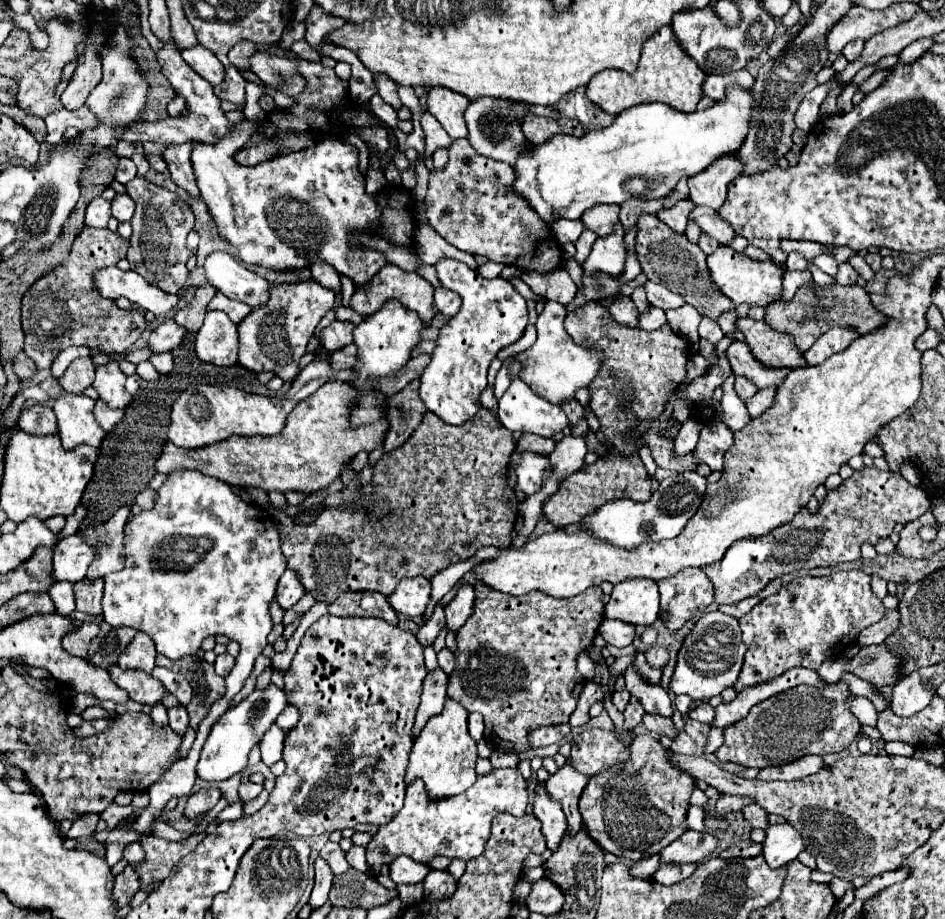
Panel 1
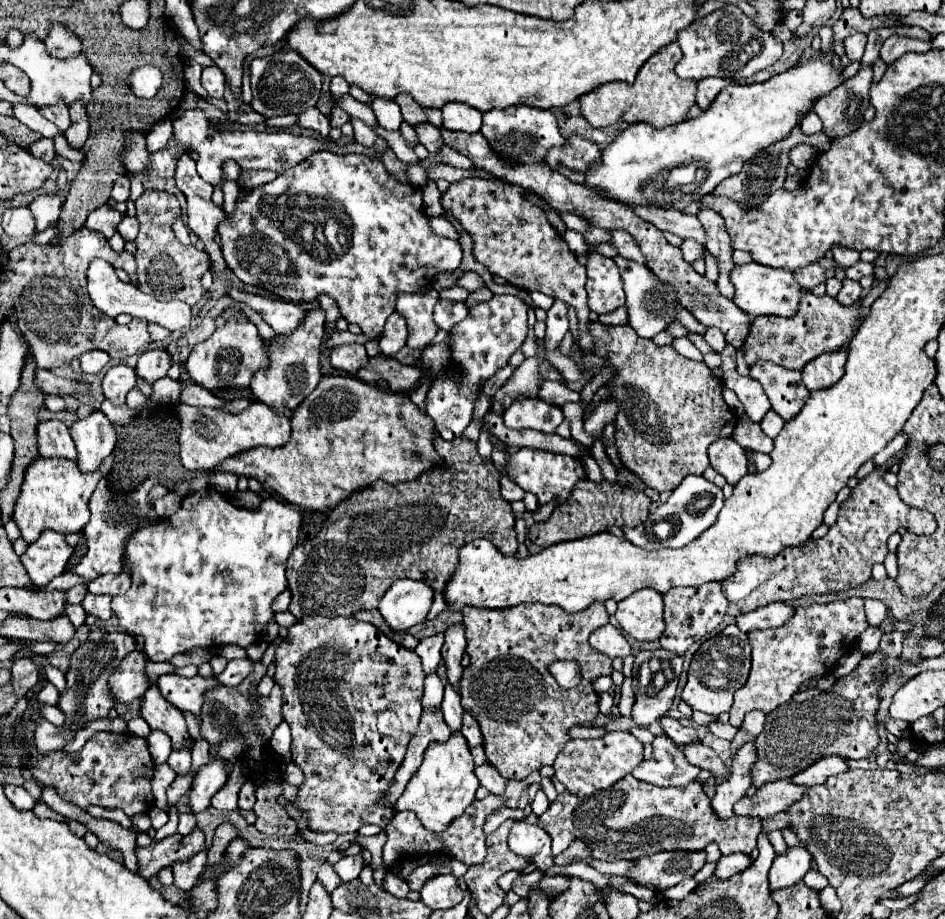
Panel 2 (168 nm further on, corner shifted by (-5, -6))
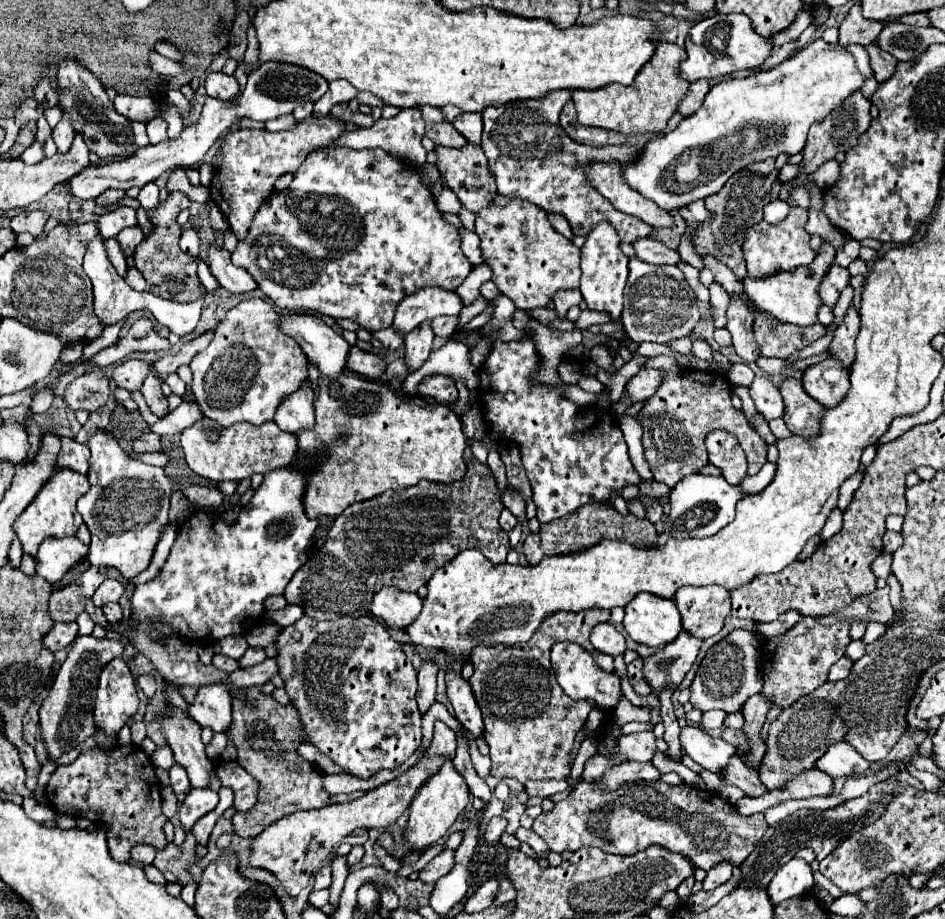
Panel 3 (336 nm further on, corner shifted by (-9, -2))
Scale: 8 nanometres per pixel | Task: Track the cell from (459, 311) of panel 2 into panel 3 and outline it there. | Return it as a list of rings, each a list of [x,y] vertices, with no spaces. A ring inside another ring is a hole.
[[[441,315],[431,321],[433,333],[439,337],[451,337],[455,333],[457,325],[459,325],[459,317],[449,317],[449,315]]]

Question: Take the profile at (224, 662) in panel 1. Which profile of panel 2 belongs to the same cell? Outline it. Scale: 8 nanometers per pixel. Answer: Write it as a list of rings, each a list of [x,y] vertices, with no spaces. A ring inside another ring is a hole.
[[[233,659],[227,663],[225,671],[217,677],[221,685],[237,687],[249,673],[253,671],[253,661],[251,659]]]

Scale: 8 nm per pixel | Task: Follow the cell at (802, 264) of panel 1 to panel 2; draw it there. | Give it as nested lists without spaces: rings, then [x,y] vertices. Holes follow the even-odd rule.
[[[809,265],[809,267],[801,267],[795,271],[795,279],[803,289],[815,289],[817,285],[825,283],[825,269],[821,265]]]

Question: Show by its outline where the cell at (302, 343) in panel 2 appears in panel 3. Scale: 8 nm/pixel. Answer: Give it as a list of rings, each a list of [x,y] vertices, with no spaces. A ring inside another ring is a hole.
[[[305,379],[293,395],[285,397],[281,401],[281,407],[277,409],[275,423],[289,433],[297,433],[301,429],[309,429],[315,423],[315,413],[313,413],[313,387],[311,379]]]

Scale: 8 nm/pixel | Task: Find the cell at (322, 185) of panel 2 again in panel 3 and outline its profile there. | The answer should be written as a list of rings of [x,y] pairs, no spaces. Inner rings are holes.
[[[343,147],[343,149],[317,149],[317,151],[309,153],[307,159],[301,163],[299,171],[295,173],[291,187],[285,191],[271,191],[269,193],[269,199],[265,199],[265,203],[259,207],[245,239],[241,239],[235,247],[235,251],[231,253],[231,261],[237,267],[243,267],[257,281],[257,287],[267,297],[271,297],[281,309],[287,309],[287,311],[303,311],[305,309],[305,311],[329,315],[333,319],[337,319],[337,317],[351,319],[367,331],[379,331],[379,329],[391,327],[395,309],[405,297],[409,297],[425,287],[443,287],[443,289],[455,291],[465,281],[469,271],[473,269],[473,265],[469,263],[469,259],[461,251],[457,227],[443,221],[441,211],[435,205],[435,197],[421,183],[419,173],[411,165],[407,165],[407,169],[405,169],[405,165],[397,157],[385,155],[385,151],[381,151],[381,148],[355,150]]]

